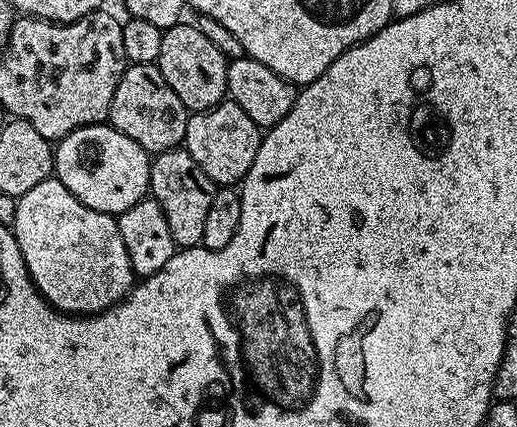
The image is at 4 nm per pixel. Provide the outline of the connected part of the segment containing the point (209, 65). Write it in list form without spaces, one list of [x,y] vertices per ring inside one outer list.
[[[178,23],[163,32],[163,43],[159,46],[159,59],[156,61],[157,70],[167,79],[171,91],[179,95],[179,103],[193,113],[201,113],[215,108],[226,100],[229,88],[227,87],[227,67],[229,61],[209,42],[199,31],[196,24]]]

